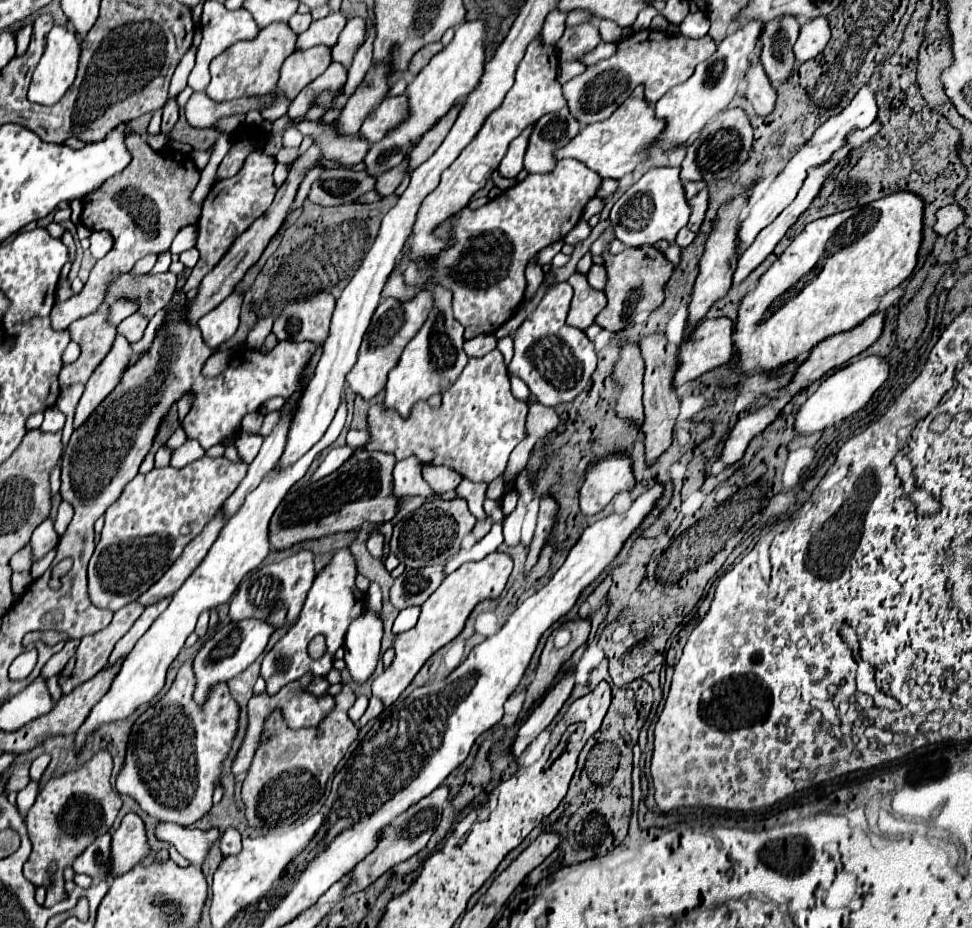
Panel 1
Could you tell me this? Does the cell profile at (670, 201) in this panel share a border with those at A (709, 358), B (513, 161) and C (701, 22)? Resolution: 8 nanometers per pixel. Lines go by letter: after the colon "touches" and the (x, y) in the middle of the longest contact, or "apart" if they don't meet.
A: apart
B: apart
C: apart

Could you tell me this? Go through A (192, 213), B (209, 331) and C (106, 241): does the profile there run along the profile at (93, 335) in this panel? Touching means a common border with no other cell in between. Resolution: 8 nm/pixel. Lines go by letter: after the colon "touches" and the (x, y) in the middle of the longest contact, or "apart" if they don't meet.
A: touches (84, 316)
B: apart
C: apart

